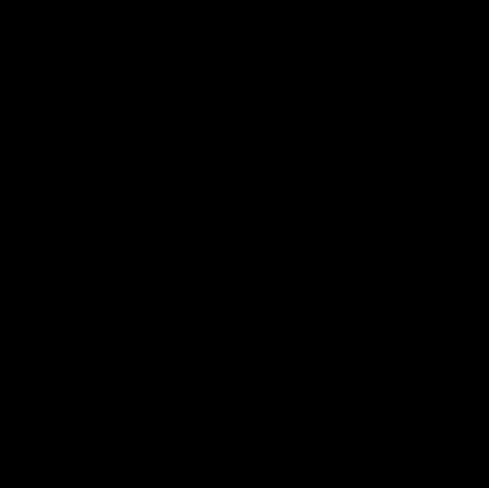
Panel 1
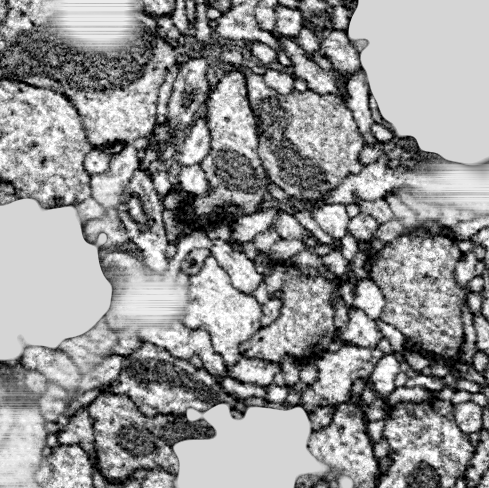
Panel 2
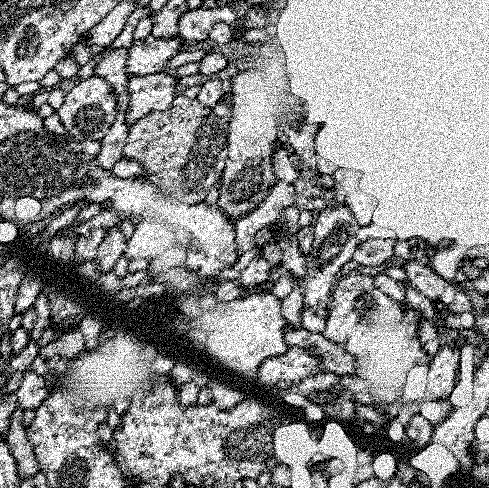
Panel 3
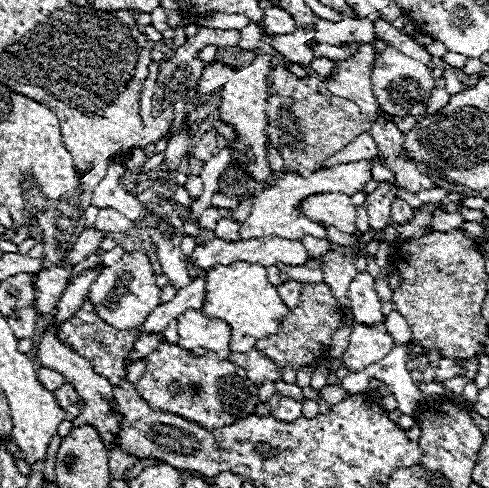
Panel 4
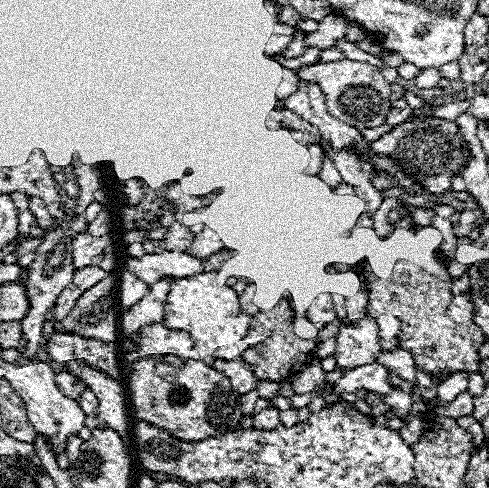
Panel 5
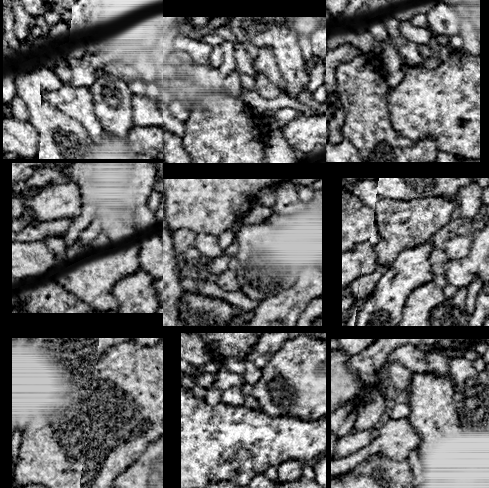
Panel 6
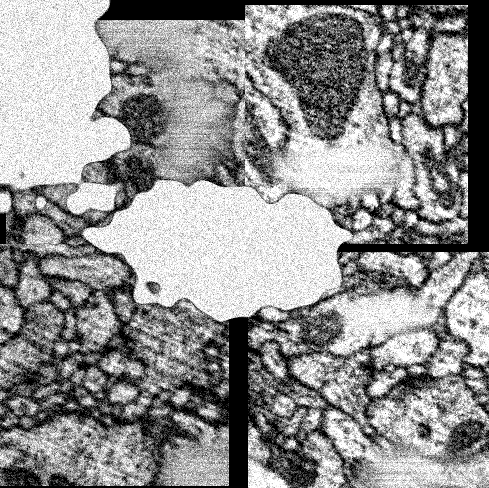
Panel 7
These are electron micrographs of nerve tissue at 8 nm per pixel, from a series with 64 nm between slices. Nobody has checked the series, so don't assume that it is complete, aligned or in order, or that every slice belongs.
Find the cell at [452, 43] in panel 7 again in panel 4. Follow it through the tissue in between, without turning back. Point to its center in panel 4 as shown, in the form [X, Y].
[245, 95]

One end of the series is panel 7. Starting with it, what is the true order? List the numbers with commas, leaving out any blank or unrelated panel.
7, 6, 5, 4, 3, 2

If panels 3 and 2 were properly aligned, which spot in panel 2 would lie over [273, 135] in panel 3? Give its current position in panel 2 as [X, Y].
[208, 122]

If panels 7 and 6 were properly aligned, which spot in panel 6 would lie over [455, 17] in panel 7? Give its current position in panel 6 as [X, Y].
[431, 349]

